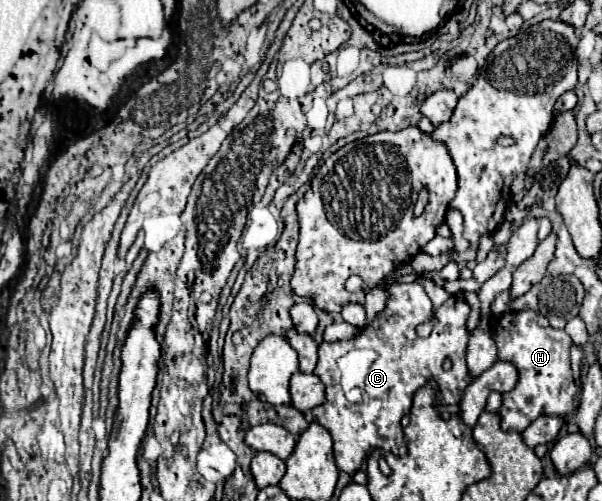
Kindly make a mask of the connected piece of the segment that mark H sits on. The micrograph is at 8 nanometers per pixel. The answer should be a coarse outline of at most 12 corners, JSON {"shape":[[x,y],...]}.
{"shape":[[534,310],[492,320],[498,358],[520,374],[502,428],[568,414],[570,336]]}

